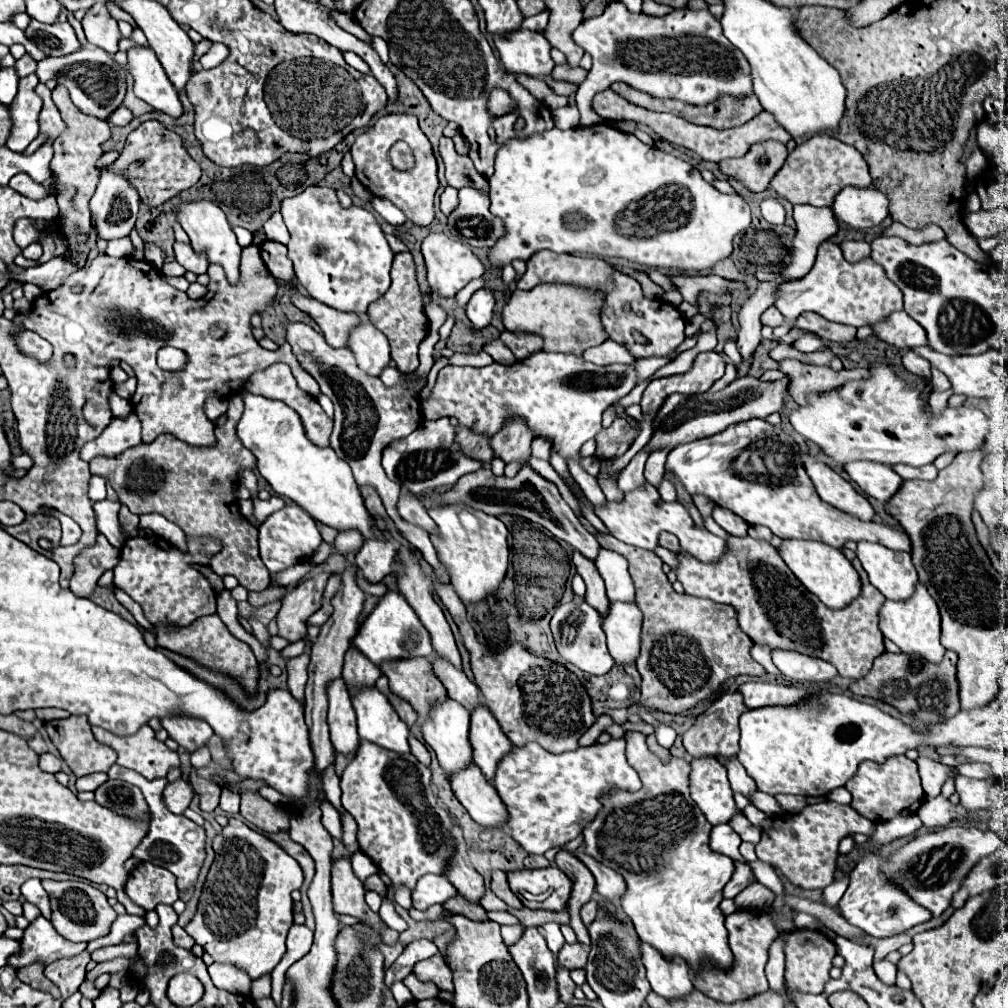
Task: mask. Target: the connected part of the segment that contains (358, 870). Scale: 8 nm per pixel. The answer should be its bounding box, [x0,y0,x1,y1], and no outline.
[351,852,377,882]

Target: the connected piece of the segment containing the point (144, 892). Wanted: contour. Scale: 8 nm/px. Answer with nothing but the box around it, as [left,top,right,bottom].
[125,862,179,910]

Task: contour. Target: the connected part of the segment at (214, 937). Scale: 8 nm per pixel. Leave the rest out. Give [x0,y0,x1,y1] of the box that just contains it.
[185,818,303,980]

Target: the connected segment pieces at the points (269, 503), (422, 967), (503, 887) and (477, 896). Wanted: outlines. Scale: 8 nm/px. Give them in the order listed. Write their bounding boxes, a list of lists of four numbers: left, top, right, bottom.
[[255,496,285,526],[413,954,453,990],[491,872,525,908],[447,854,487,904]]

